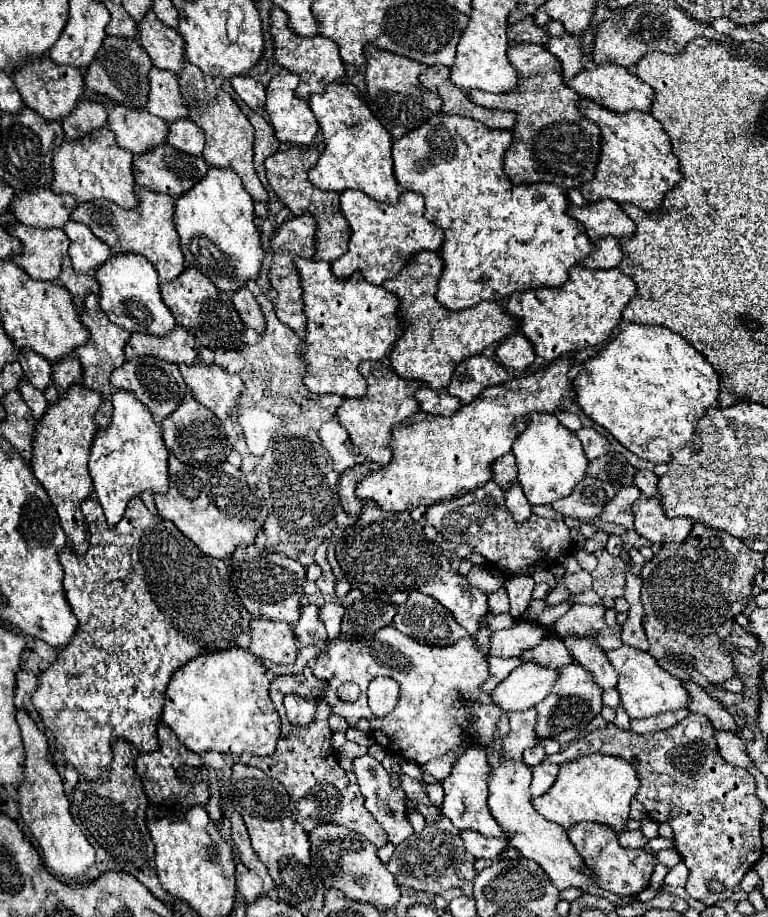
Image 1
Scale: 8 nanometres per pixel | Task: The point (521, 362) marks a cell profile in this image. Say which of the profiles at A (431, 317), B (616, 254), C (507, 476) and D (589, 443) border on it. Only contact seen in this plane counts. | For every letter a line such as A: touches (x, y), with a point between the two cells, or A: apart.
A: touches (506, 337)
B: apart
C: apart
D: apart

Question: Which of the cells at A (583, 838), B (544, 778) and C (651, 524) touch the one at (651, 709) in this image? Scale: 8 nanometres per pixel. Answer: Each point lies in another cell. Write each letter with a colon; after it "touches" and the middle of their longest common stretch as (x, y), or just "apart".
A: apart
B: apart
C: apart

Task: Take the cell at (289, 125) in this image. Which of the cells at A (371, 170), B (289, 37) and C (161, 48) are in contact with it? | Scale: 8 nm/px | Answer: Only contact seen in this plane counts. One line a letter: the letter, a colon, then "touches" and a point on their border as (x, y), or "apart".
A: touches (314, 115)
B: touches (298, 85)
C: apart

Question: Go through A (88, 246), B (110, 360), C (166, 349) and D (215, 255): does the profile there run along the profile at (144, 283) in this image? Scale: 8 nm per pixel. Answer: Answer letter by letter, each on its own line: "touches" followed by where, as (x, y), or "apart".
A: touches (103, 264)
B: touches (109, 318)
C: touches (153, 334)
D: apart

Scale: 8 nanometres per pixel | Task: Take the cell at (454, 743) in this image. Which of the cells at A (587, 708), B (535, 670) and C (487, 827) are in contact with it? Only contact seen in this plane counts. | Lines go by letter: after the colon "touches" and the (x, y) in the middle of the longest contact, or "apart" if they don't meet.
A: touches (536, 731)
B: touches (508, 710)
C: touches (475, 745)

